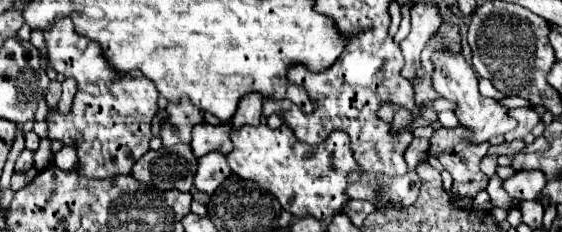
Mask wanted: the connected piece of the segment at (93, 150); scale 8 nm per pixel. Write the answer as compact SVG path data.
M70 20L58 22L52 30L44 32L49 64L58 74L76 78L78 92L68 114L48 116L48 138L74 146L78 154L78 174L86 178L110 178L130 174L134 162L148 150L150 120L156 114L158 92L150 80L140 72L118 76L104 60L100 48L92 40L84 40L74 32Z

